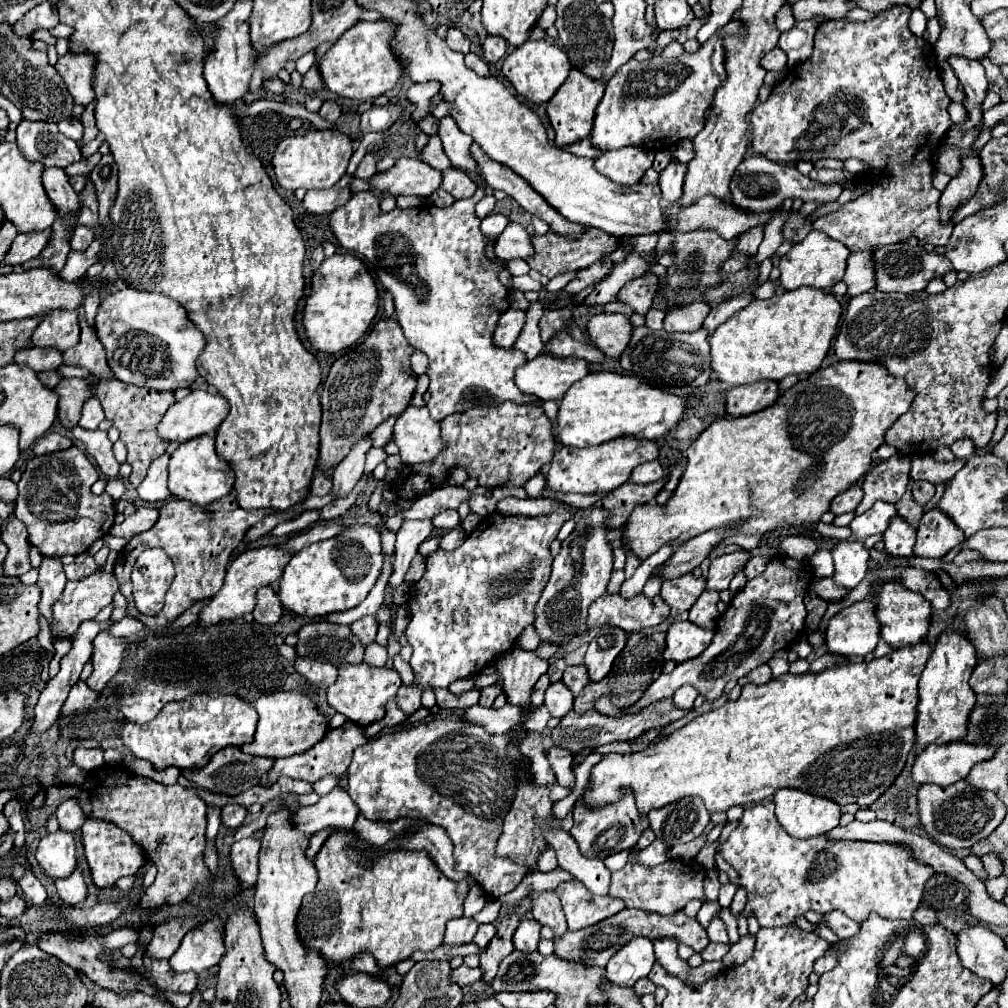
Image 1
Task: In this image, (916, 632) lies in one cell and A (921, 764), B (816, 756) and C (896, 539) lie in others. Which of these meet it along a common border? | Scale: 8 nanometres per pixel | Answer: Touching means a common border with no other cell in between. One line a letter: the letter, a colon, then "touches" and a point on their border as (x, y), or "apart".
A: apart
B: touches (909, 645)
C: apart

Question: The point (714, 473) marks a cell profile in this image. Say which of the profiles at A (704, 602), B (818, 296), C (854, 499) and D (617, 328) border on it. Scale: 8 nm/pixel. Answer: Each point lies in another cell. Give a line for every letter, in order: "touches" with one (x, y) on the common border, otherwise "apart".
A: apart
B: touches (814, 371)
C: touches (840, 493)
D: apart

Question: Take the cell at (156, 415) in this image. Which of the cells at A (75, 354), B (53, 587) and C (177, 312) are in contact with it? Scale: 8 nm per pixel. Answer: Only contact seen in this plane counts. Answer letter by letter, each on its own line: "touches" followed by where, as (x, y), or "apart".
A: touches (107, 378)
B: apart
C: touches (143, 386)

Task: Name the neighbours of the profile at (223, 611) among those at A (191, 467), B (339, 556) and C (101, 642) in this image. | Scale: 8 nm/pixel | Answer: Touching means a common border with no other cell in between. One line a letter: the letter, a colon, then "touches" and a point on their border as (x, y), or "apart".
A: apart
B: touches (284, 565)
C: apart

